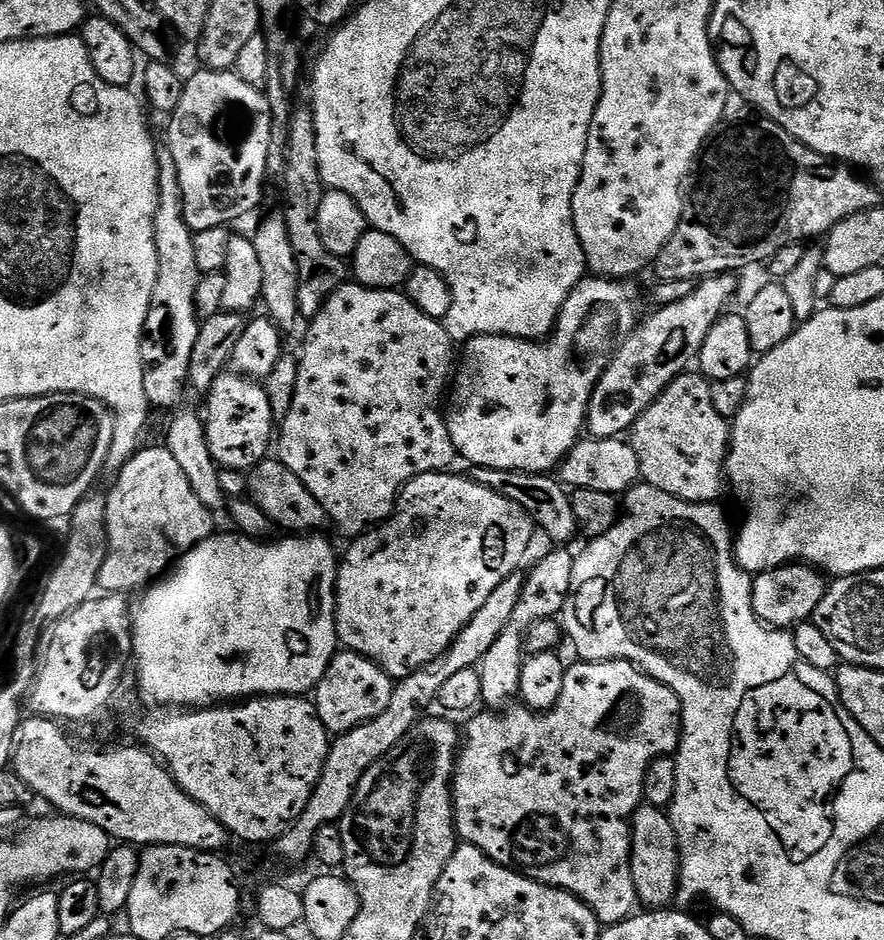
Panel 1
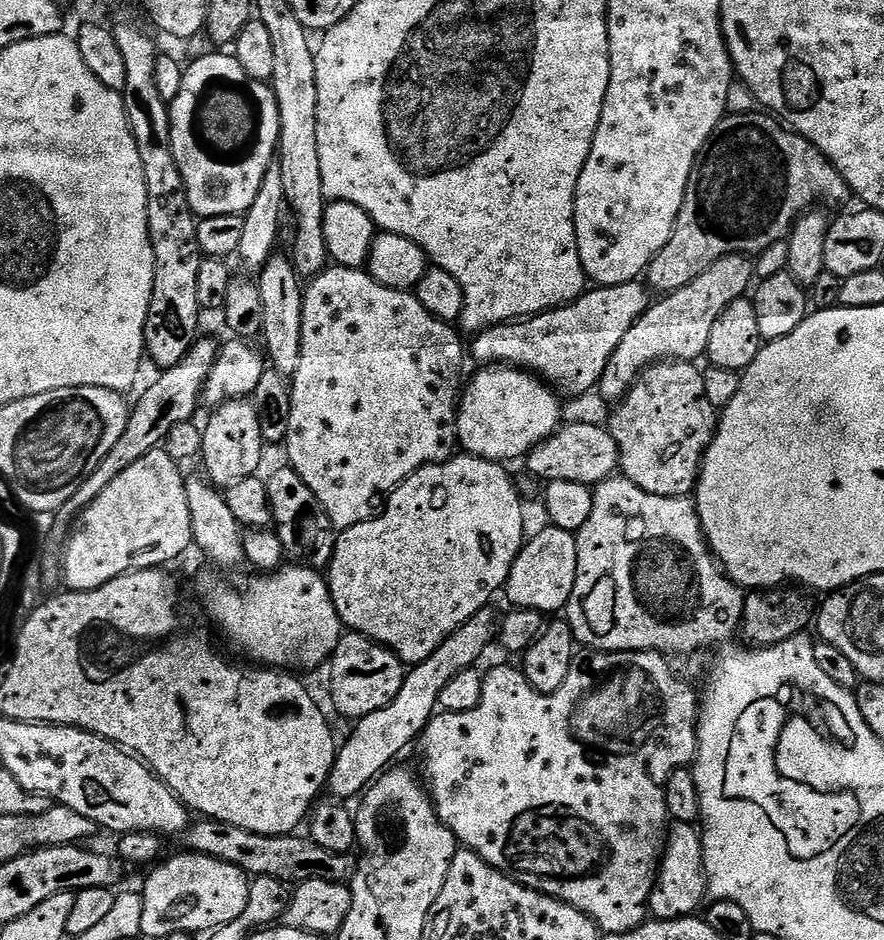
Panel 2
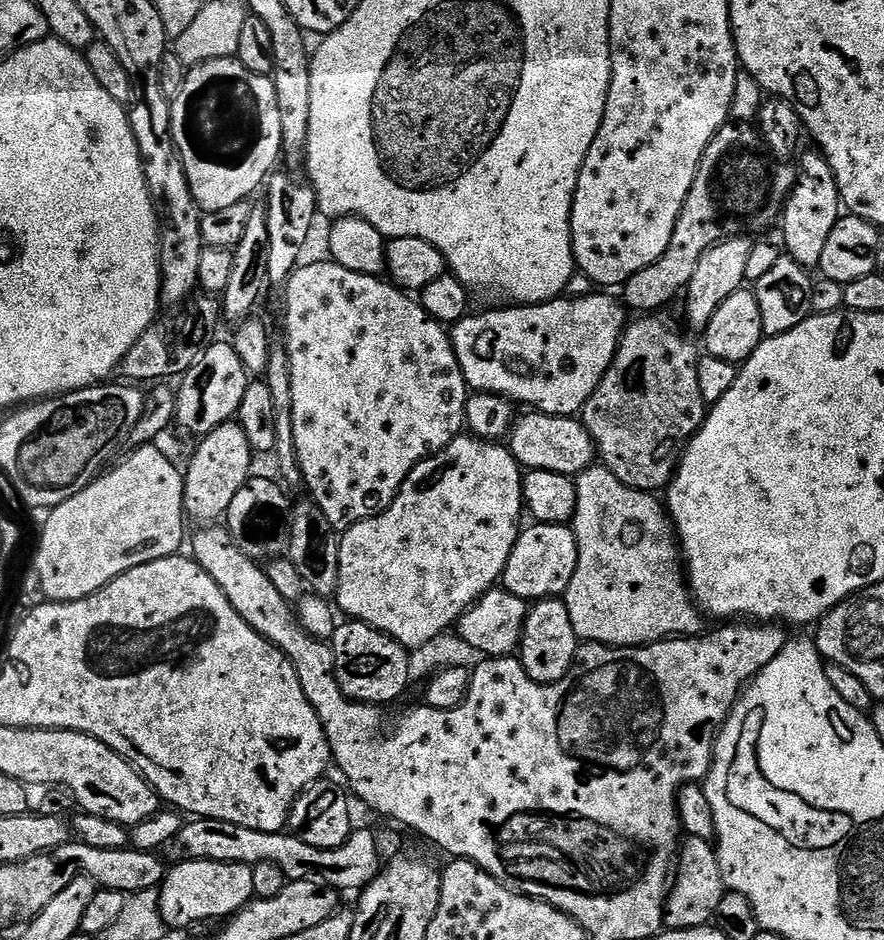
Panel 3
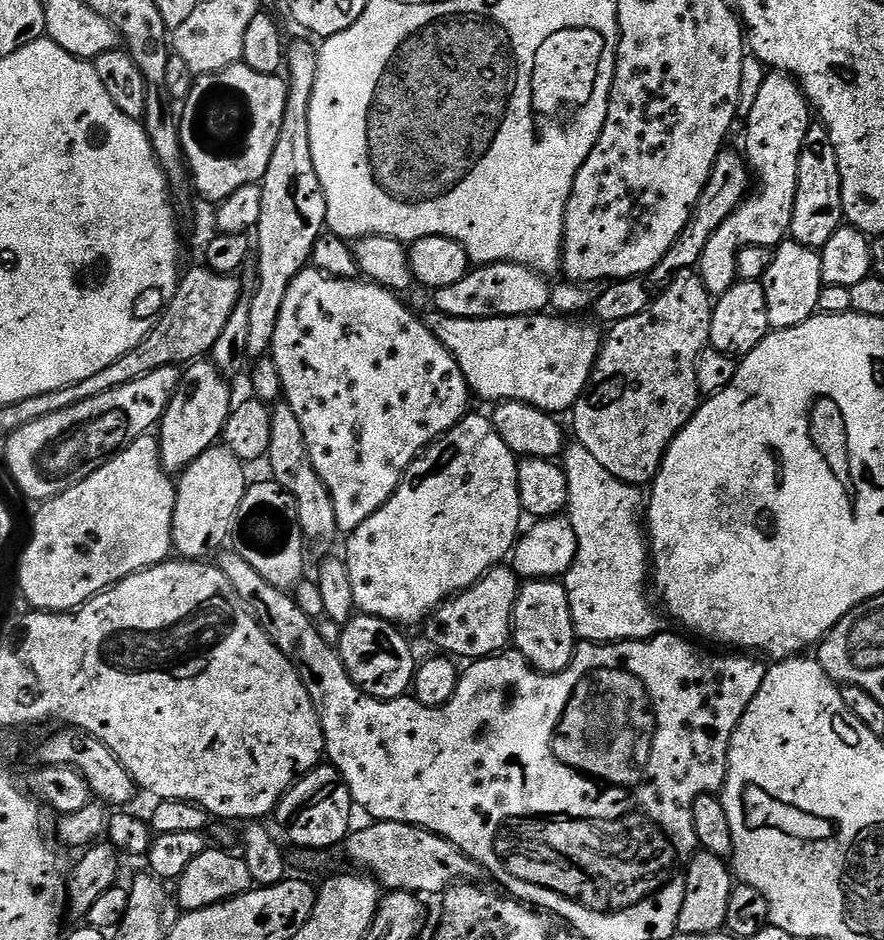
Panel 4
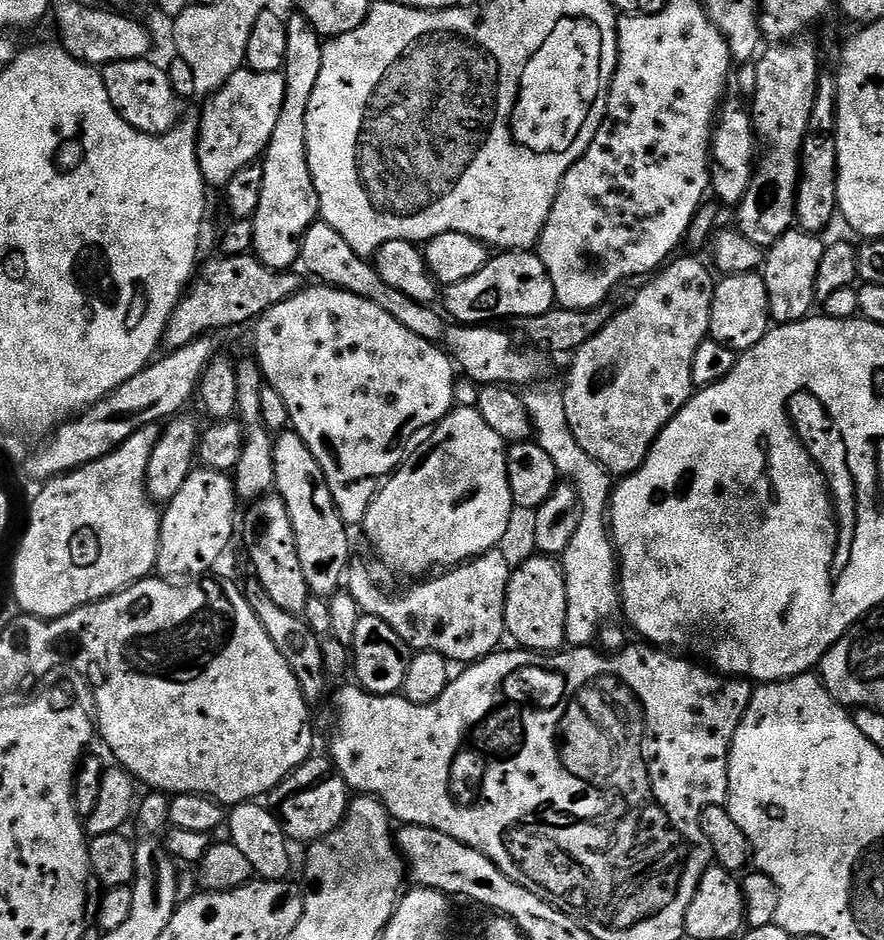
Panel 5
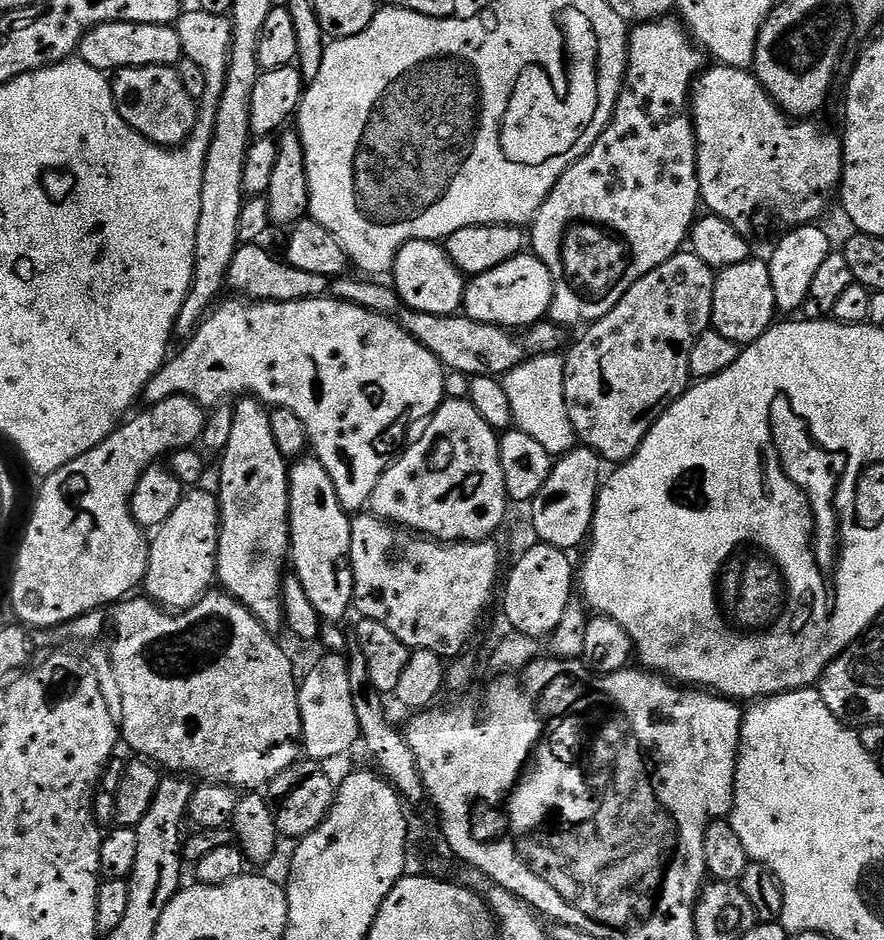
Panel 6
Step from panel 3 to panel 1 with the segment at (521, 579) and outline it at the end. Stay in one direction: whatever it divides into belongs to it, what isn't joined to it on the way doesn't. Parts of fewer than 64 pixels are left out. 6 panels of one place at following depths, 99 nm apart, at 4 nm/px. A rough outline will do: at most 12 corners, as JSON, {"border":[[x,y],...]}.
{"border":[[573,553],[536,564],[498,642],[480,661],[482,701],[520,695],[524,636],[564,611]]}

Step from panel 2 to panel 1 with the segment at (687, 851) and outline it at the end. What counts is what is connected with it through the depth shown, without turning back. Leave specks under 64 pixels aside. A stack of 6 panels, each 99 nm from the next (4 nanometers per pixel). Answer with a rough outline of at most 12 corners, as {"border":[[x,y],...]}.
{"border":[[667,811],[632,818],[636,899],[664,910],[682,885],[680,837]]}

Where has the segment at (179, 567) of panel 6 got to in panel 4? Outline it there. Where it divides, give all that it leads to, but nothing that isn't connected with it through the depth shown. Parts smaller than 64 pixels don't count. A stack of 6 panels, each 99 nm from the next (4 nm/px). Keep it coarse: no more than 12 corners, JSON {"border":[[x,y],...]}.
{"border":[[229,448],[179,473],[177,557],[203,561],[229,543],[250,483]]}

